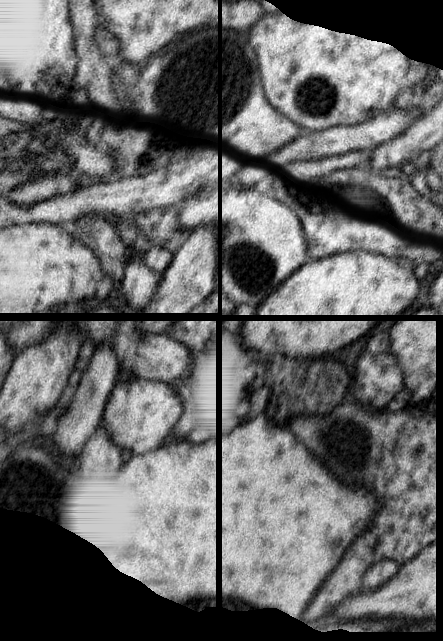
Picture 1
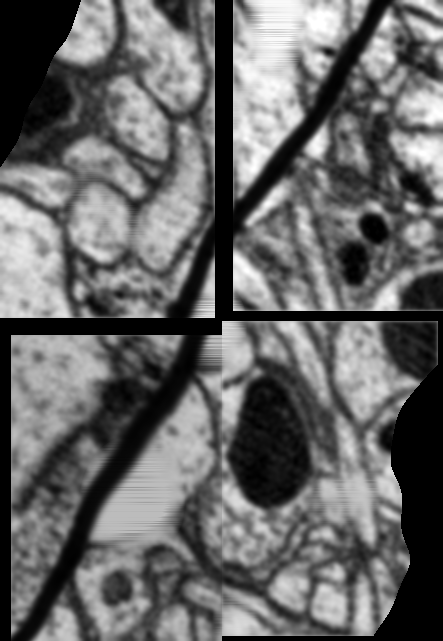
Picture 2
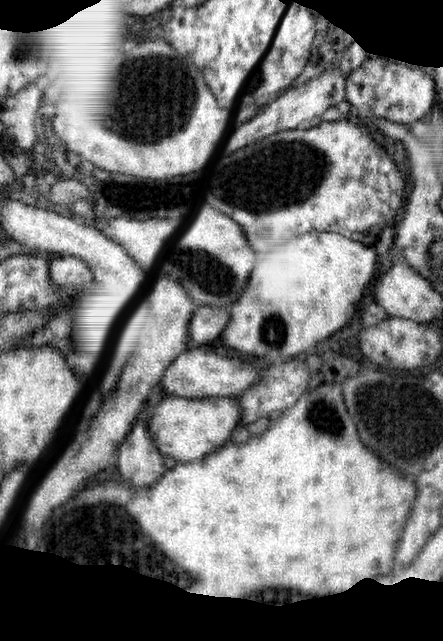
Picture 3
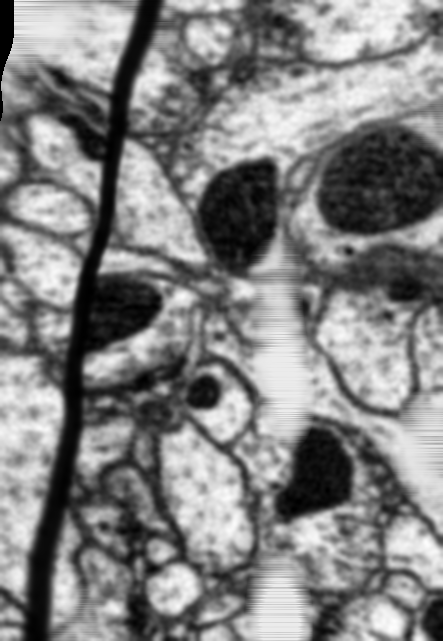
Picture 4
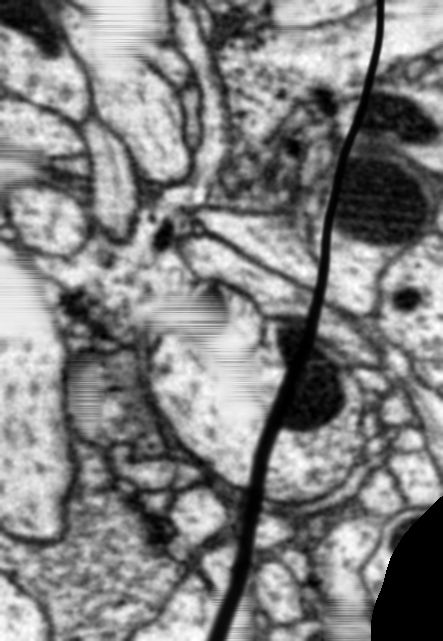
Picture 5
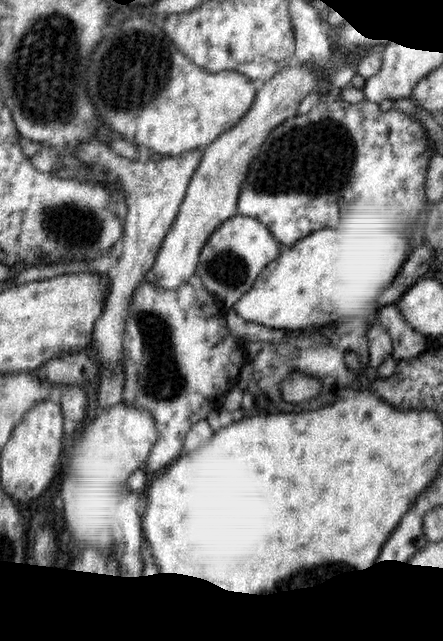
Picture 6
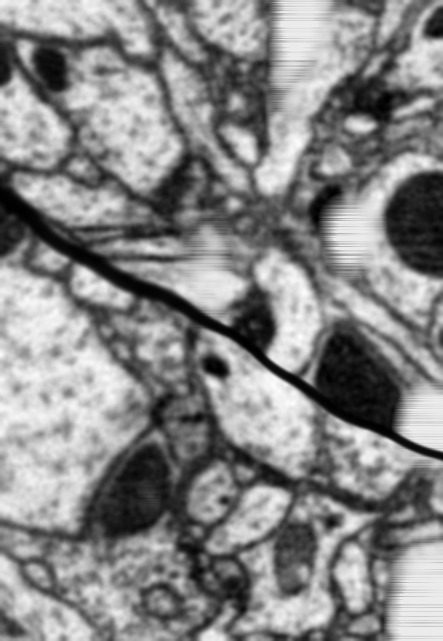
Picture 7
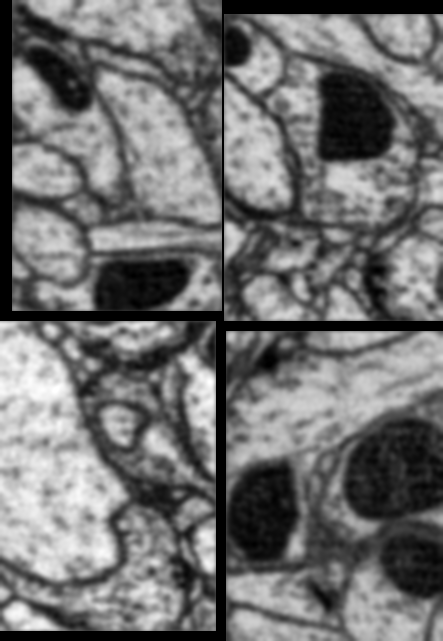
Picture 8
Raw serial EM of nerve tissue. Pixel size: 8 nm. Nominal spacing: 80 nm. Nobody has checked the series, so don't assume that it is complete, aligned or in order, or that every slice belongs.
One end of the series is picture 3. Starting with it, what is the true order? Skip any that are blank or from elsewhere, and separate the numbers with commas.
3, 7, 1, 2, 5, 6, 8, 4

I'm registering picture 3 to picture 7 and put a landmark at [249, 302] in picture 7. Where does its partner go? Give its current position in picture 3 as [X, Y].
[187, 272]

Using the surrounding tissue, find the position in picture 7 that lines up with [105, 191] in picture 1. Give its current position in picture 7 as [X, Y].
[253, 190]

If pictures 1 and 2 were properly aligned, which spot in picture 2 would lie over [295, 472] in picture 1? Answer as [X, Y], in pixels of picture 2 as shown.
[54, 402]

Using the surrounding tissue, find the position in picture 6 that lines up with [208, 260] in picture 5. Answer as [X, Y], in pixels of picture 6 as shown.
[171, 267]

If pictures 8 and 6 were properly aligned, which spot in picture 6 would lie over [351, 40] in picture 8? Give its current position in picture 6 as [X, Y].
[234, 150]

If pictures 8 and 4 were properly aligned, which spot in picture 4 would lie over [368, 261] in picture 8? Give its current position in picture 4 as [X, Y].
[325, 610]

